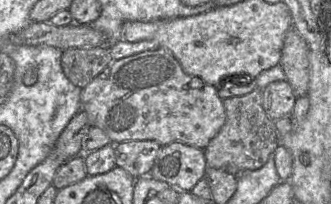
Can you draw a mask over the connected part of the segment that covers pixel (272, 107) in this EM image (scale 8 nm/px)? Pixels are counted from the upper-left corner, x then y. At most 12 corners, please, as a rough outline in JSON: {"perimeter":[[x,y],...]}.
{"perimeter":[[286,80],[262,89],[273,121],[290,116],[296,99]]}

